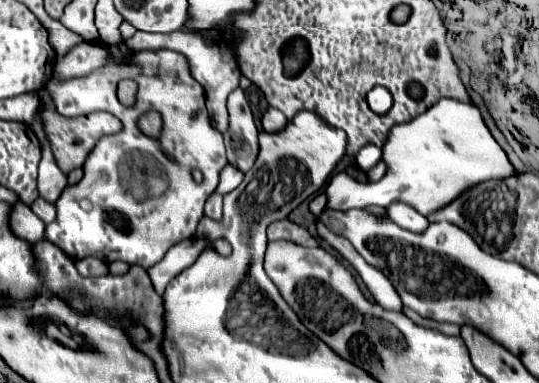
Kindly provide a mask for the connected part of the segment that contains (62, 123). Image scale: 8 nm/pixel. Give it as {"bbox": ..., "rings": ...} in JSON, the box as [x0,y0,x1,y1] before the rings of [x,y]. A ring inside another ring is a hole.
{"bbox":[41,89,121,173],"rings":[[[41,89],[43,97],[47,97],[47,109],[43,109],[43,133],[47,133],[47,141],[51,141],[51,151],[55,153],[55,161],[63,173],[69,173],[75,167],[81,167],[85,163],[87,153],[93,149],[93,145],[99,141],[99,137],[121,131],[121,121],[111,113],[91,113],[87,117],[63,117],[57,113],[55,103],[51,101],[51,95],[47,89]]]}

